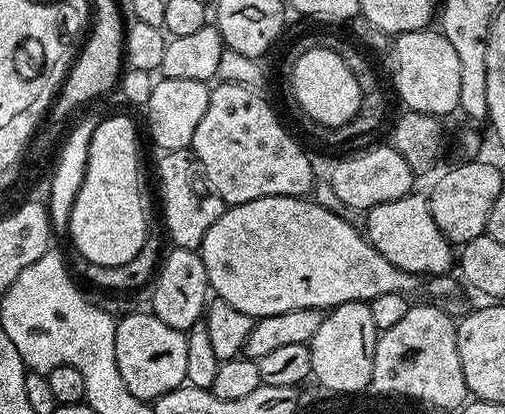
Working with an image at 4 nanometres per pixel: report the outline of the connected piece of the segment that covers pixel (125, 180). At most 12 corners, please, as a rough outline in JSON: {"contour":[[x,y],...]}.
{"contour":[[137,128],[91,136],[68,231],[82,261],[119,266],[145,241]]}

